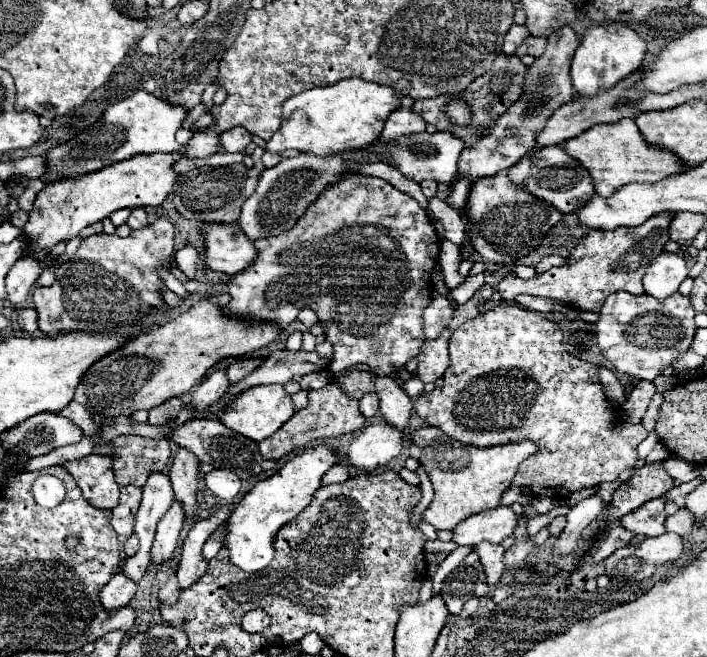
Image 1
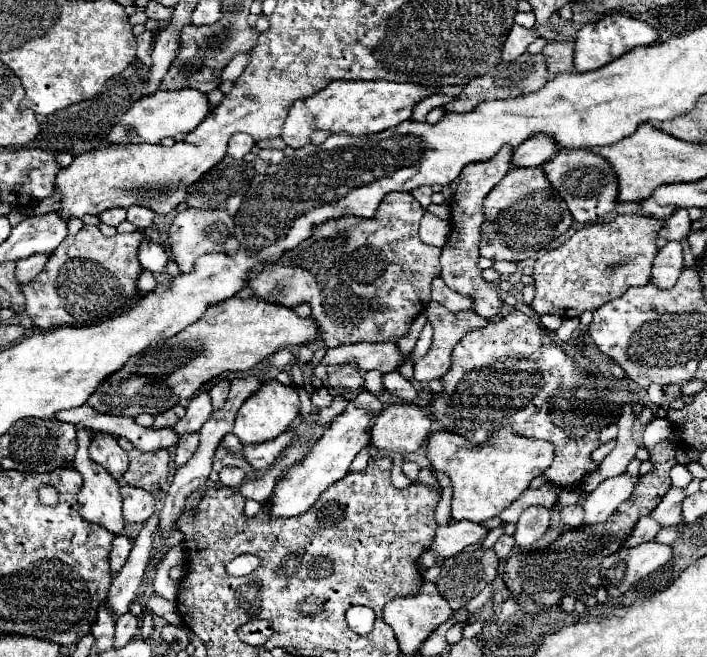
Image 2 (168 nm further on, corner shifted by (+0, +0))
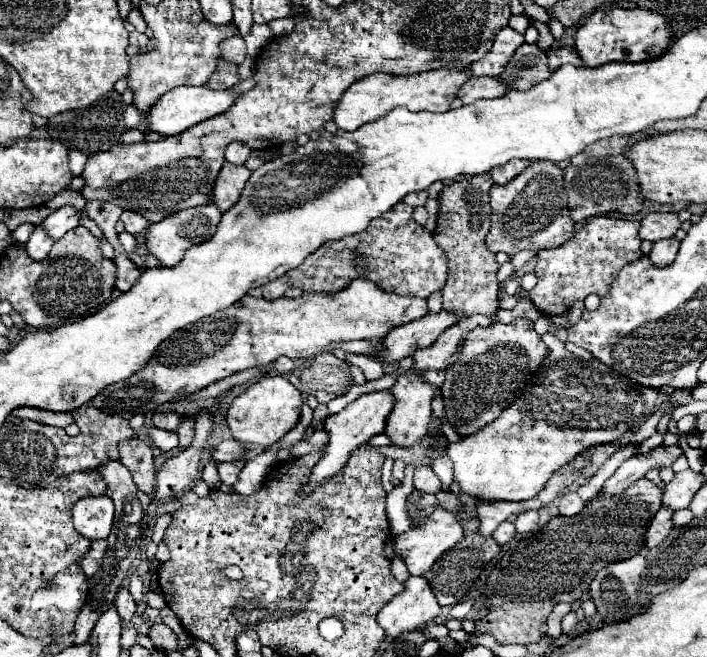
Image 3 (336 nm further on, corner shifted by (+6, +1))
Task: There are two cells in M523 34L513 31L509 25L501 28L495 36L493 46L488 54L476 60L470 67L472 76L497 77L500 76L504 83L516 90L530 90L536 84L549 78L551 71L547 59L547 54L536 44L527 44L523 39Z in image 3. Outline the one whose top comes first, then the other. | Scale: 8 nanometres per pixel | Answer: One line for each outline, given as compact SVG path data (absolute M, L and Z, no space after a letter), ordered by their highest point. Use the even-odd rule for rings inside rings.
M509 25L501 28L501 31L496 34L488 54L471 65L471 75L478 77L500 76L505 65L514 58L514 52L517 51L517 48L525 43L523 38L523 34L513 31Z
M527 44L517 48L514 58L500 75L504 83L516 90L530 90L536 84L547 80L551 74L547 54L536 44Z

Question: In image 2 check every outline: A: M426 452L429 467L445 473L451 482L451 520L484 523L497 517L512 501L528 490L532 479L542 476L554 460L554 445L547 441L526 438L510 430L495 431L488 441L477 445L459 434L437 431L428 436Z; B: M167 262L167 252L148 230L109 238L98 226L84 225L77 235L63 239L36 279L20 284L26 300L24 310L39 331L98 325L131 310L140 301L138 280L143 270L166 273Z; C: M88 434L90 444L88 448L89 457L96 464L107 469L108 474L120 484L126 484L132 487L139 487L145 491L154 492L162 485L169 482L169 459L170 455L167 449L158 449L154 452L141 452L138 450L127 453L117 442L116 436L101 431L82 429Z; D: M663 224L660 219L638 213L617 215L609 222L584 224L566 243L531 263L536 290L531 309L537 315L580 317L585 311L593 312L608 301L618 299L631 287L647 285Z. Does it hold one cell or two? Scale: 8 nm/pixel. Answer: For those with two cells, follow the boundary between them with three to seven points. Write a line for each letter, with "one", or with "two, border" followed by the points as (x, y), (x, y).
A: one
B: two, border (152, 239), (144, 241), (138, 247), (137, 258), (143, 269)
C: two, border (128, 453), (127, 468), (120, 477), (120, 481)
D: one

